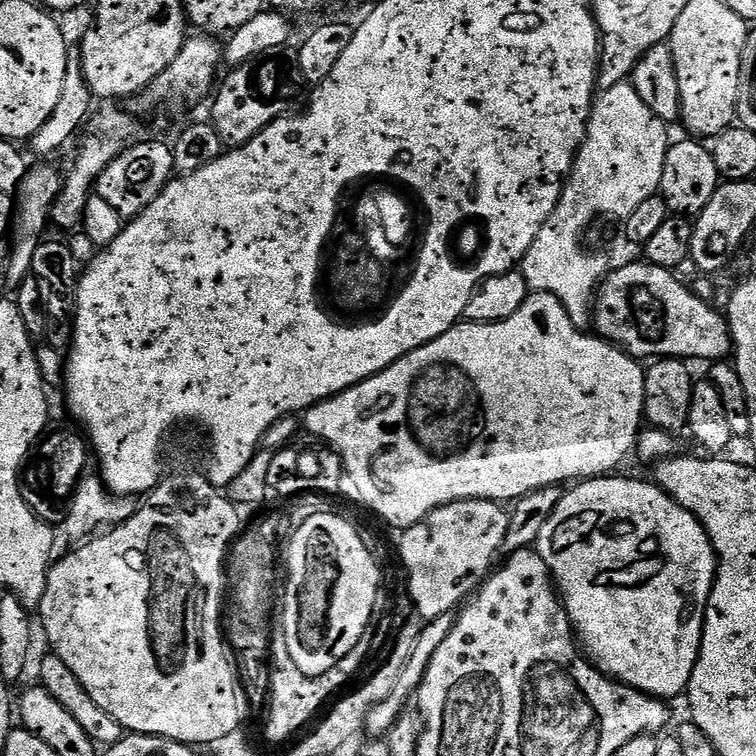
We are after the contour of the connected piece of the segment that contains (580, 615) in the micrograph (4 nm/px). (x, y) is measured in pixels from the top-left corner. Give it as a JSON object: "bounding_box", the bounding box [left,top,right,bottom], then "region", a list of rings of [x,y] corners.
{"bounding_box":[534,475,716,702],"region":[[[620,475],[597,476],[595,480],[586,480],[569,487],[558,502],[554,514],[550,514],[550,522],[542,526],[542,534],[538,534],[534,551],[552,571],[558,595],[564,601],[564,609],[567,610],[572,623],[573,633],[579,647],[586,653],[587,659],[611,680],[644,692],[648,696],[654,696],[658,700],[672,702],[675,696],[683,697],[687,693],[696,659],[700,656],[700,643],[704,637],[704,615],[708,609],[712,588],[716,584],[716,551],[712,548],[712,540],[704,529],[704,524],[698,522],[698,518],[694,518],[690,510],[678,506],[678,502],[667,496],[658,484],[654,482],[647,484],[644,480],[627,480]]]}

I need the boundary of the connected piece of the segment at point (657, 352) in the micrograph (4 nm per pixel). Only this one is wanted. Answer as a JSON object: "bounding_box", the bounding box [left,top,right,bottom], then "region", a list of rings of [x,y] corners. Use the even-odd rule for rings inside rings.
{"bounding_box":[594,263,733,361],"region":[[[639,263],[613,267],[604,277],[594,301],[595,331],[637,358],[727,361],[733,355],[727,315],[711,308],[714,306],[684,285],[673,269]]]}

